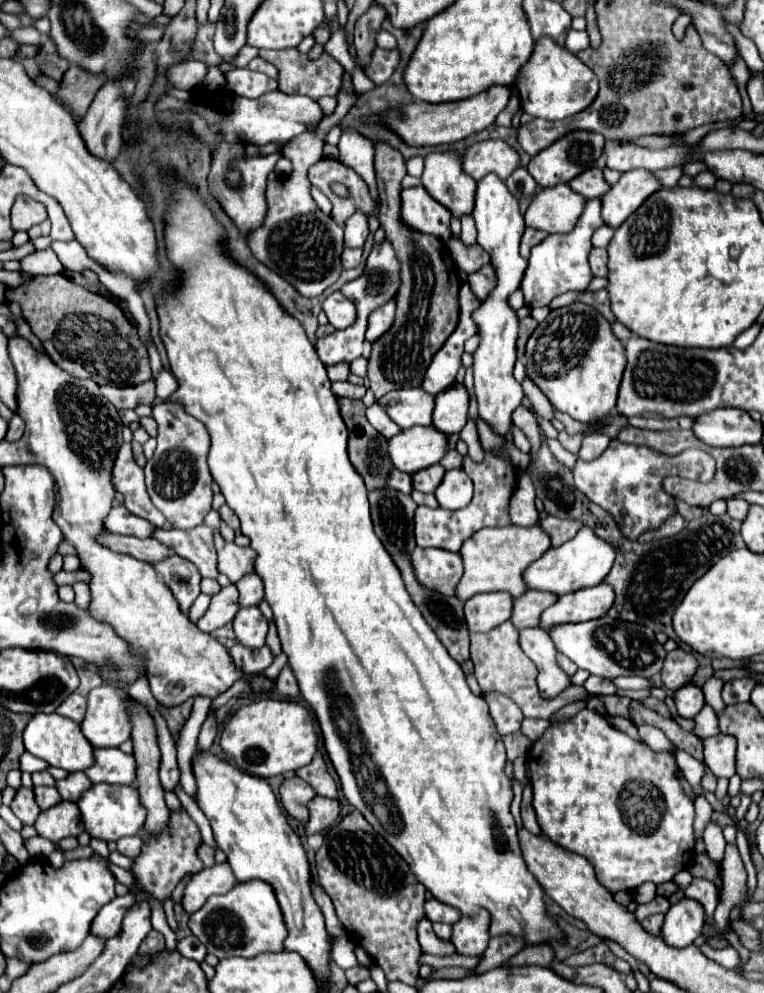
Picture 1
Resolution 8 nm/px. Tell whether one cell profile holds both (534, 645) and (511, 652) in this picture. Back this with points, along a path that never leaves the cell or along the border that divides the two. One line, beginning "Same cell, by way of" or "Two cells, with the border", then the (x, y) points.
Two cells, with the border (519, 631), (520, 646), (524, 654), (530, 657), (530, 660), (538, 669), (537, 683), (540, 694), (544, 699), (556, 698), (556, 696), (573, 684)

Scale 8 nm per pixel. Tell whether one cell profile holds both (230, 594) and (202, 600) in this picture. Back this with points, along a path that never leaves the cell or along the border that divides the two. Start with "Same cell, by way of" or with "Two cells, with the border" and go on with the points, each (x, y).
Two cells, with the border (196, 624), (198, 620), (202, 619), (202, 616), (204, 616), (206, 610), (209, 608), (211, 597)

